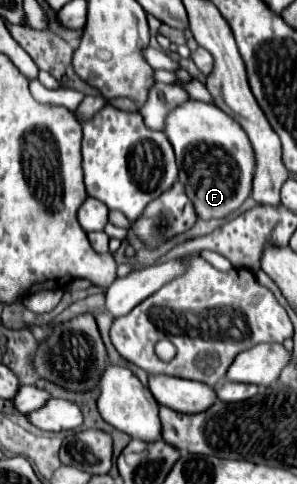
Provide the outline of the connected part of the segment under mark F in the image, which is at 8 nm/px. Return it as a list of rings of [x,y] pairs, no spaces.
[[[186,101],[166,117],[164,133],[176,151],[178,181],[184,185],[198,219],[226,219],[242,207],[252,193],[254,149],[230,115],[210,103]]]

